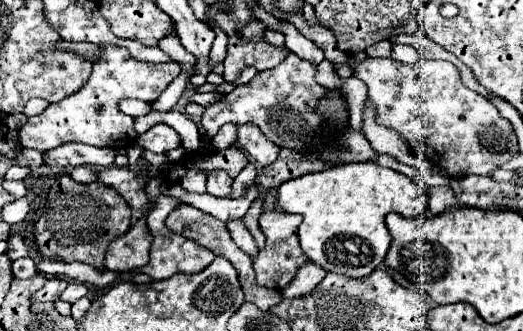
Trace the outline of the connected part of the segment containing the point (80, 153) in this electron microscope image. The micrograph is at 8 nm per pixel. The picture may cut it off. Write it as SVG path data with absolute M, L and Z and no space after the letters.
M66 143L44 156L44 164L58 169L68 169L76 165L94 165L94 167L110 167L114 165L114 149L98 149L82 143Z

